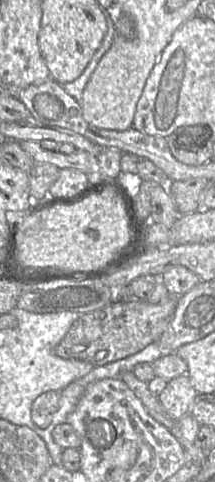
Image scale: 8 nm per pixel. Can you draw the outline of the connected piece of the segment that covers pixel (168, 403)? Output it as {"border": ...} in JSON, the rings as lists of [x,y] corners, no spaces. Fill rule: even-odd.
{"border":[[[188,375],[175,377],[167,382],[158,400],[168,415],[175,421],[190,414],[198,393]]]}

